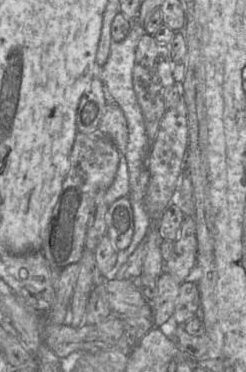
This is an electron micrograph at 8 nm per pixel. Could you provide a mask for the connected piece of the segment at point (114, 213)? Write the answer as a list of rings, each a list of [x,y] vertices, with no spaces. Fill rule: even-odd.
[[[121,197],[106,211],[107,236],[117,250],[126,249],[134,233],[133,210],[128,197]]]

